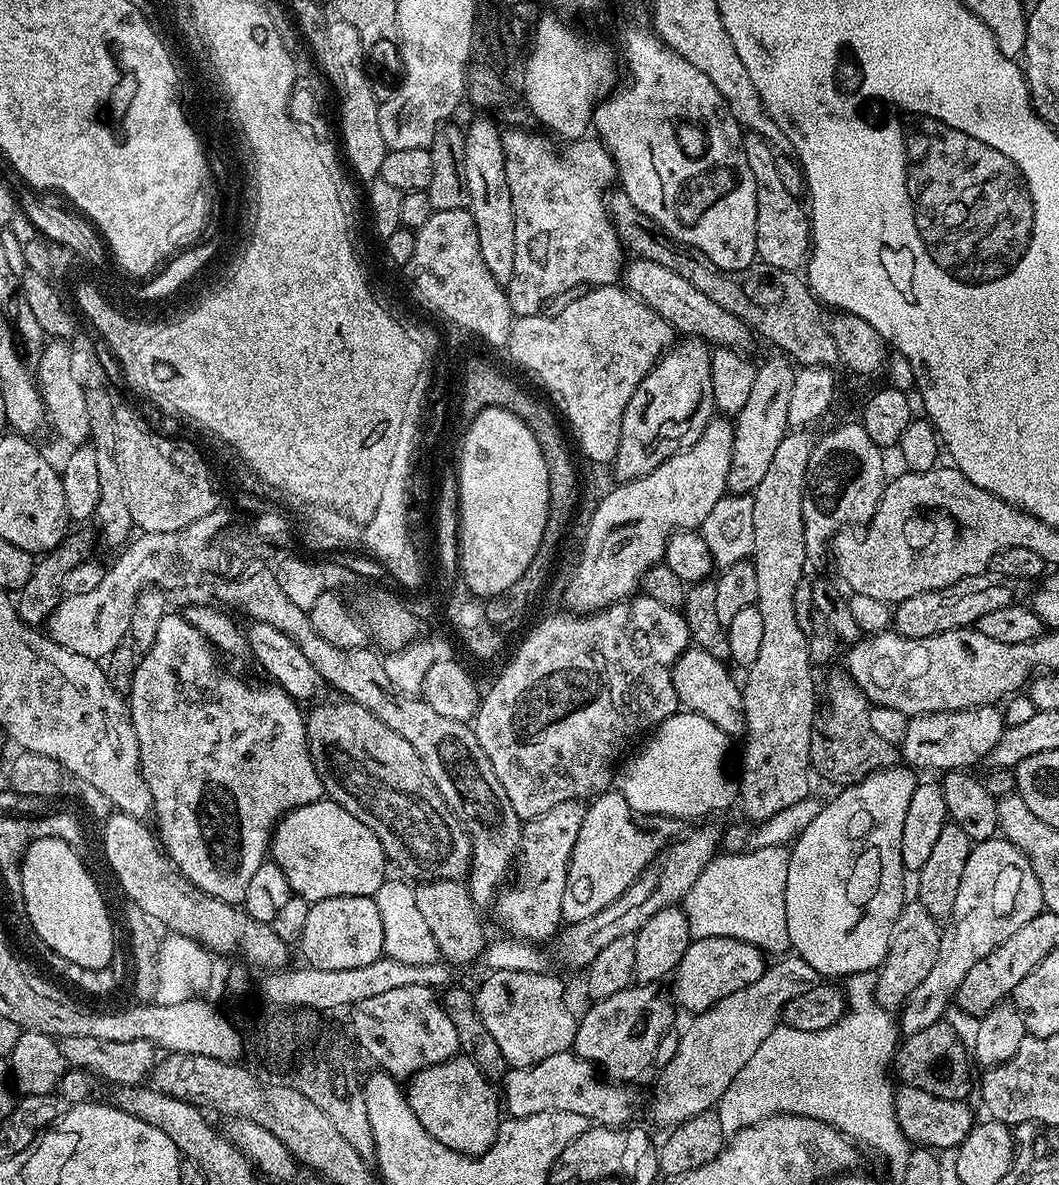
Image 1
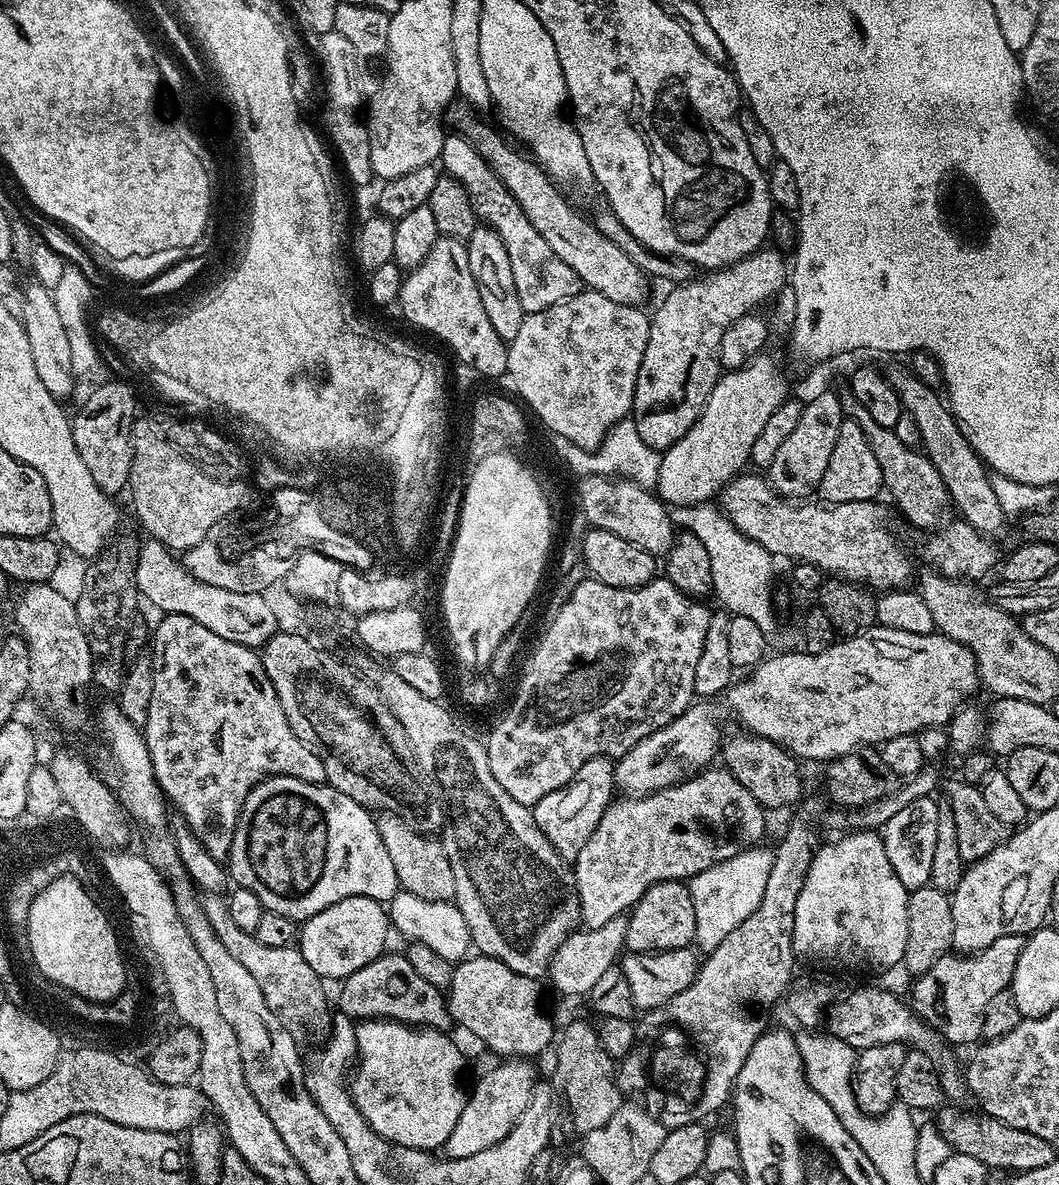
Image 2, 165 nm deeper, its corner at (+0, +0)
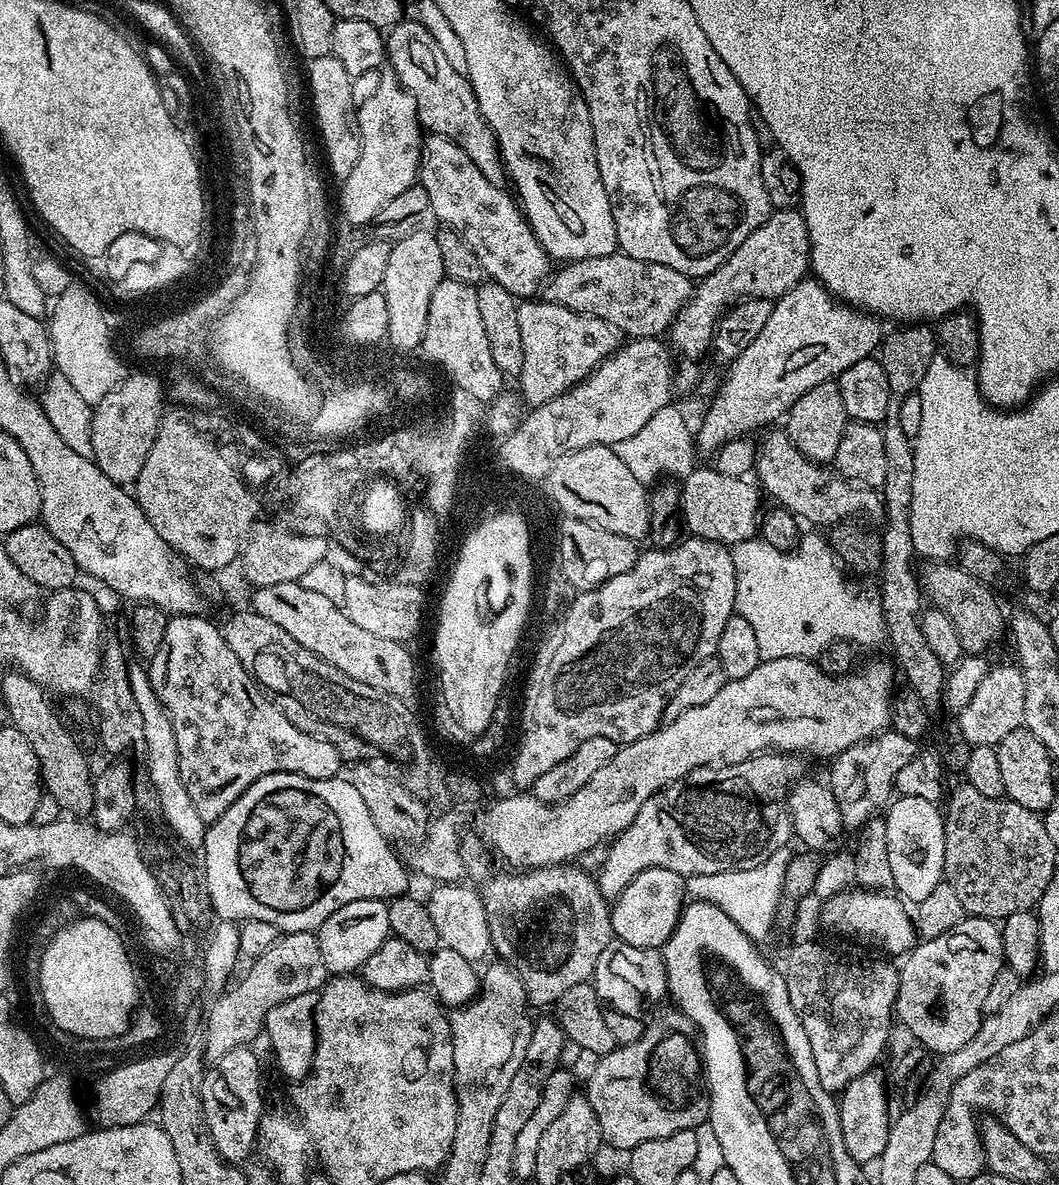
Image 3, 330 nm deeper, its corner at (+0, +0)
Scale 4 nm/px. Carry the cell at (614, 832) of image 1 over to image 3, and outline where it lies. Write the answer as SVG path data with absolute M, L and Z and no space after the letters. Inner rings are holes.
M771 751L751 756L737 764L696 768L686 774L679 784L661 788L646 798L646 802L642 802L642 810L638 810L634 822L630 822L630 826L626 826L626 830L607 845L608 853L600 864L600 876L595 877L600 893L609 902L615 900L647 868L674 870L687 878L762 866L770 854L785 847L788 839L793 839L792 815L788 813L788 789L805 775L803 762L799 755Z

